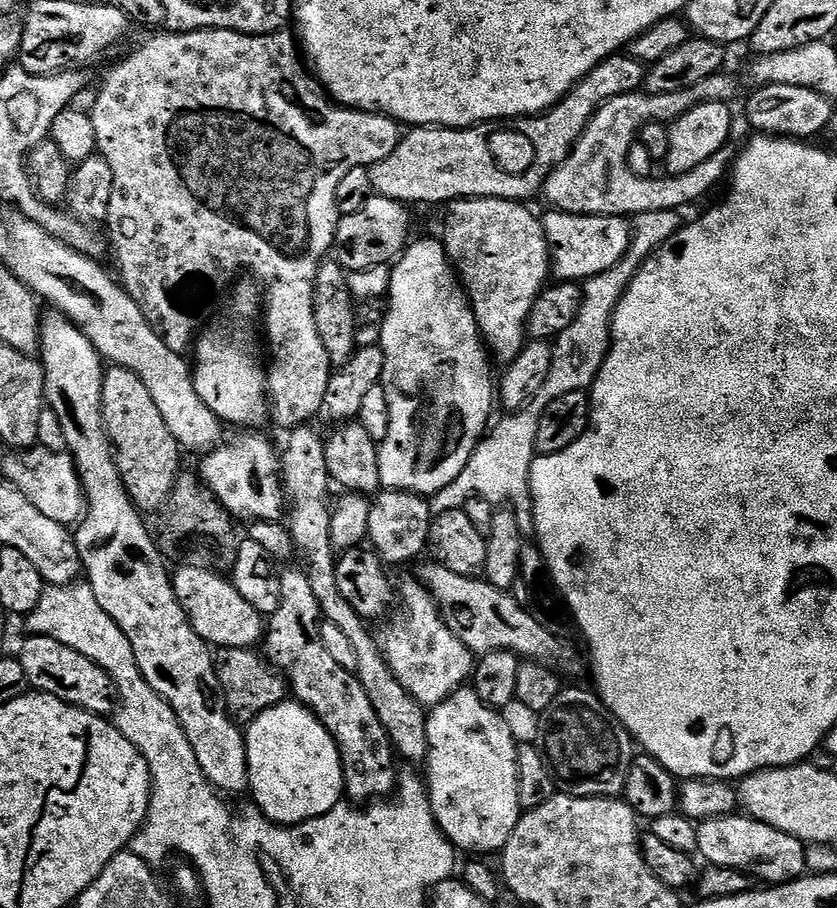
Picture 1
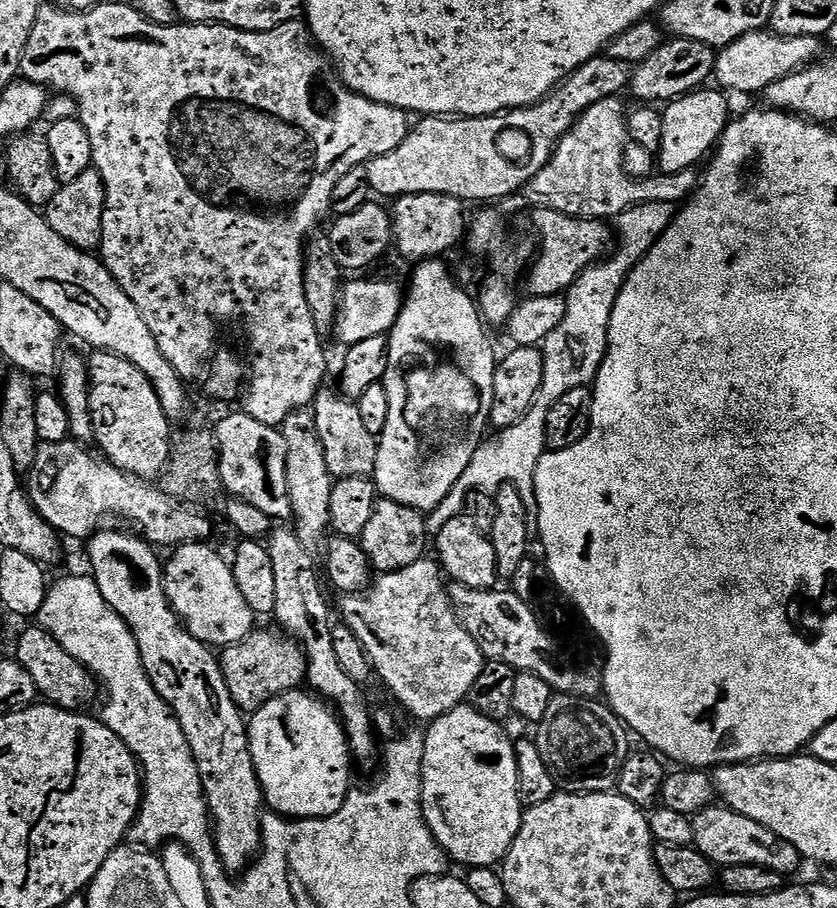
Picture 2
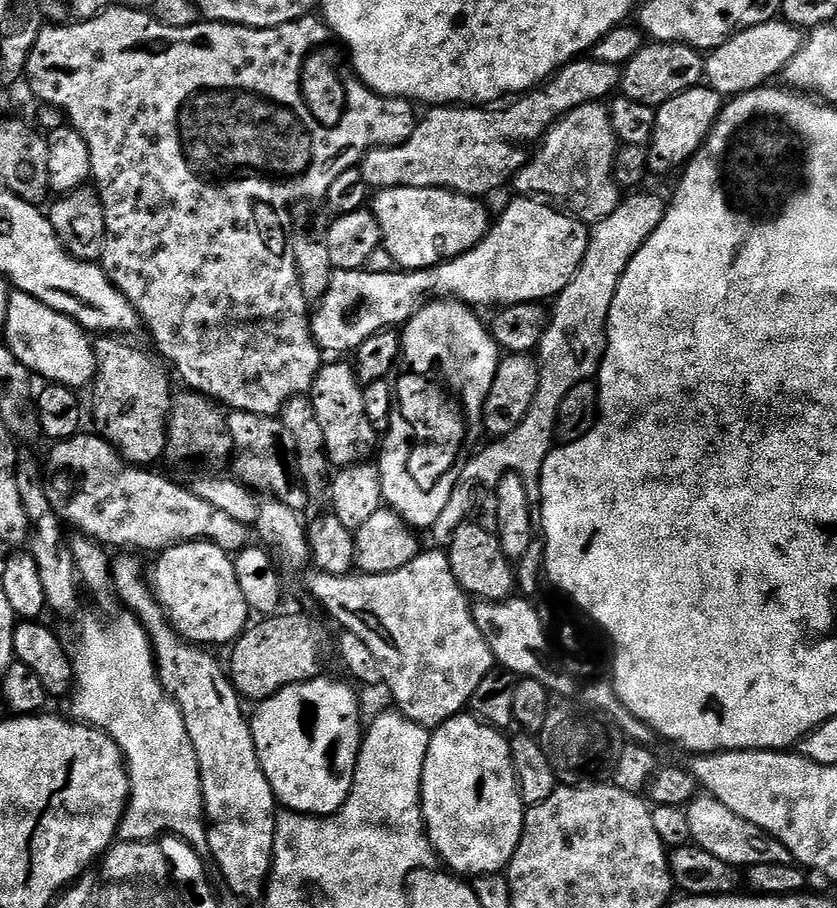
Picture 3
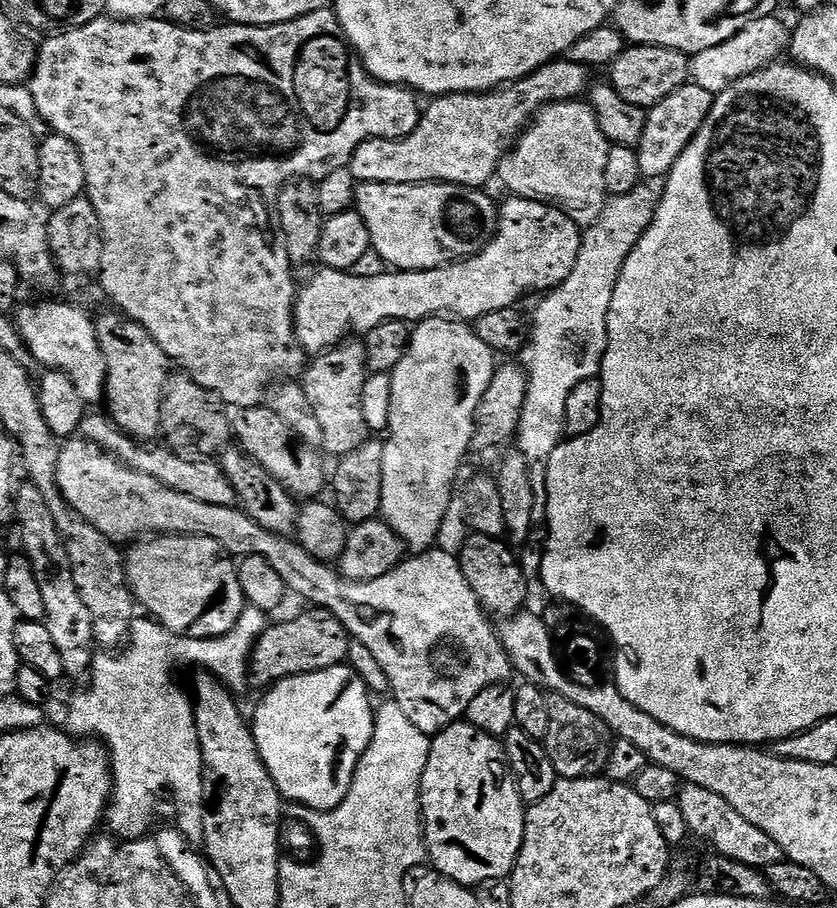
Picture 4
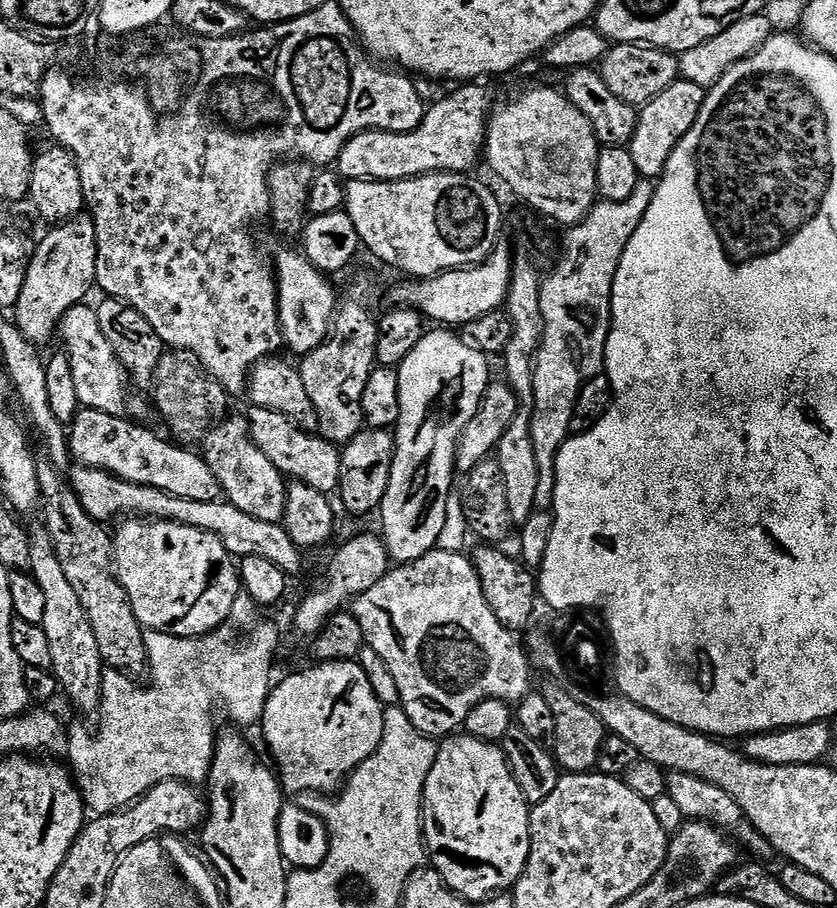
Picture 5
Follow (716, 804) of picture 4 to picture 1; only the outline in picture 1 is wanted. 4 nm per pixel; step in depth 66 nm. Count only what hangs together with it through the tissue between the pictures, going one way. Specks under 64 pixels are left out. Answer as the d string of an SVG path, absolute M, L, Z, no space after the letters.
M733 814L722 818L710 818L699 821L696 832L696 848L700 851L699 859L714 866L730 866L730 870L742 870L747 876L751 876L753 881L763 883L768 886L777 884L789 884L791 880L798 880L808 872L808 848L804 841L786 834L782 830L774 830L761 820L754 820L747 814Z

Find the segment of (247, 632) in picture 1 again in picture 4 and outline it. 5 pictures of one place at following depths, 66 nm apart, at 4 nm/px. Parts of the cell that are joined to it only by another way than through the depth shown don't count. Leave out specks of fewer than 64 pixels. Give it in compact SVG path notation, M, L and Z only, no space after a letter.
M160 534L155 538L144 538L133 543L126 552L124 570L128 573L128 587L137 605L145 608L147 615L162 625L170 634L209 640L231 630L238 622L246 606L237 565L218 546L216 540L205 536L178 536Z

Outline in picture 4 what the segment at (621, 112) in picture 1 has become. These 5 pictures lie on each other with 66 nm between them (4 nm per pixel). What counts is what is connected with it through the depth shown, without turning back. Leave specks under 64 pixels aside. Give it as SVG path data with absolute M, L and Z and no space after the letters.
M580 98L559 100L557 104L541 108L532 117L528 127L502 158L498 180L509 188L507 191L511 195L553 204L574 223L587 226L598 219L610 199L606 190L609 147L591 103Z

